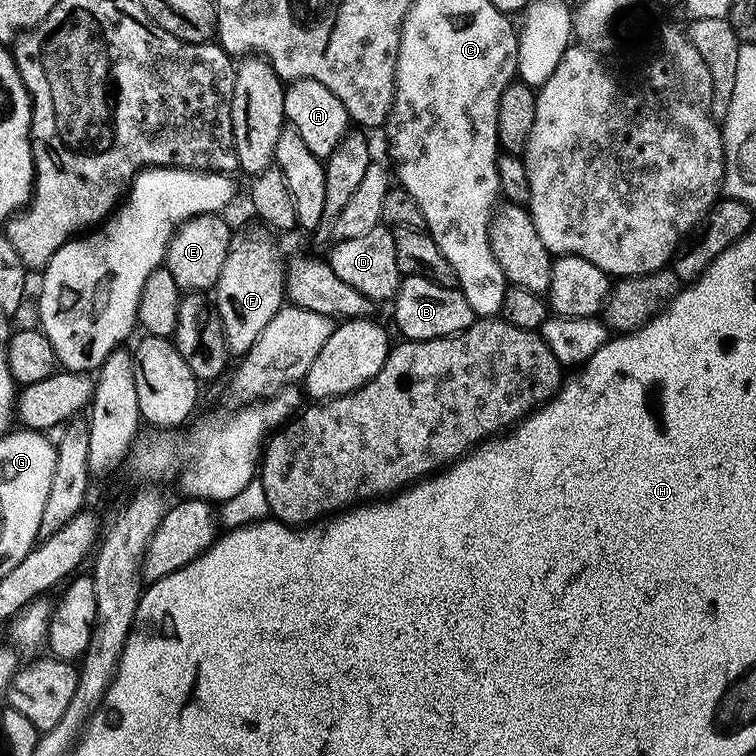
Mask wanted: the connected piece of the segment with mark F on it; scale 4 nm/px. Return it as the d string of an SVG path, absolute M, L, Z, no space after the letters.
M237 227L233 231L226 263L214 289L214 303L222 318L228 351L236 358L254 346L254 338L262 334L266 322L286 304L286 260L280 257L277 237L267 227L255 227Z

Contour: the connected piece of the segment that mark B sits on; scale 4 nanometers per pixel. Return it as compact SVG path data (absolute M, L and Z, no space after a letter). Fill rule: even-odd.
M405 276L401 279L400 288L391 301L392 316L396 319L396 328L406 340L433 340L446 338L466 330L473 320L477 319L470 302L459 290L459 287L447 288L421 276Z

